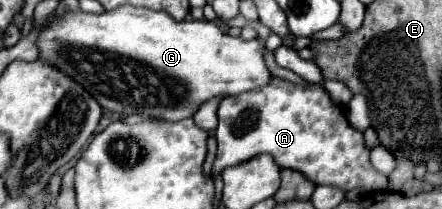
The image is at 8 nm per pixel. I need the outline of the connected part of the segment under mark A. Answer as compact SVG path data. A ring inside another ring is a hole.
M271 77L267 85L255 91L223 99L219 105L217 143L213 177L221 175L225 167L267 153L281 169L299 171L315 185L331 185L341 191L363 189L367 193L387 189L387 177L369 163L369 149L365 147L363 133L349 125L345 109L333 103L323 85L317 83L299 85Z

